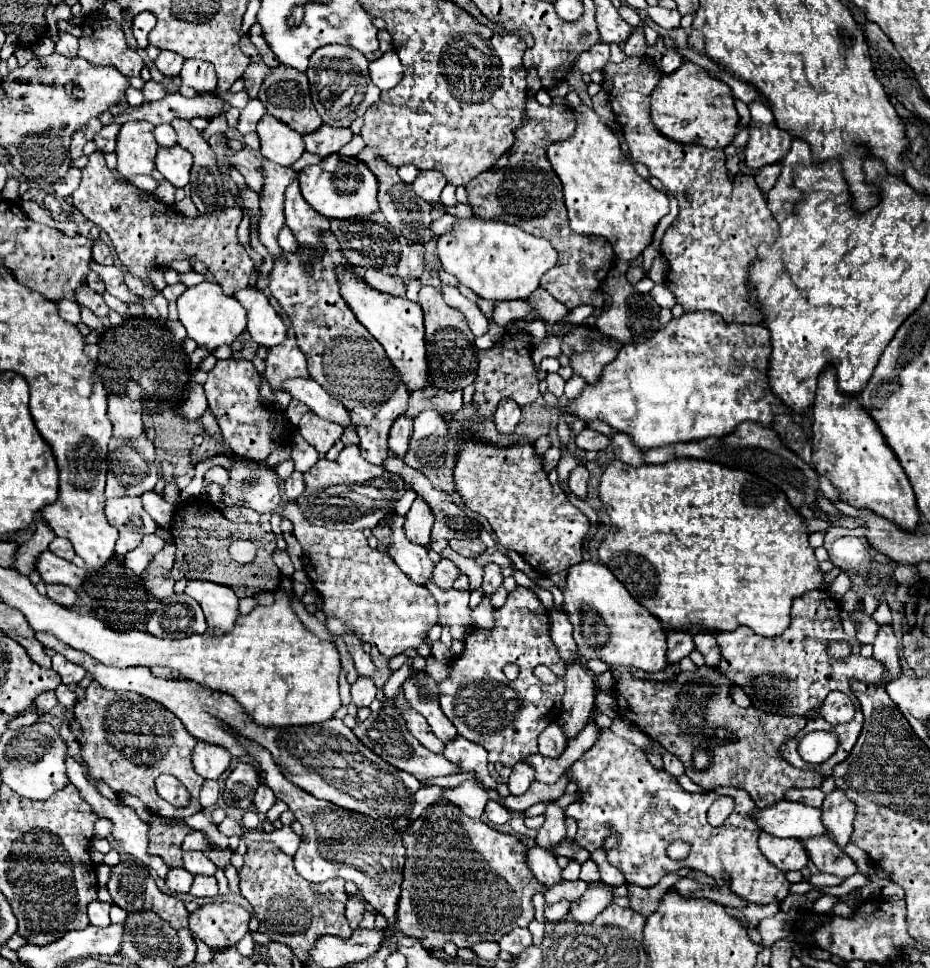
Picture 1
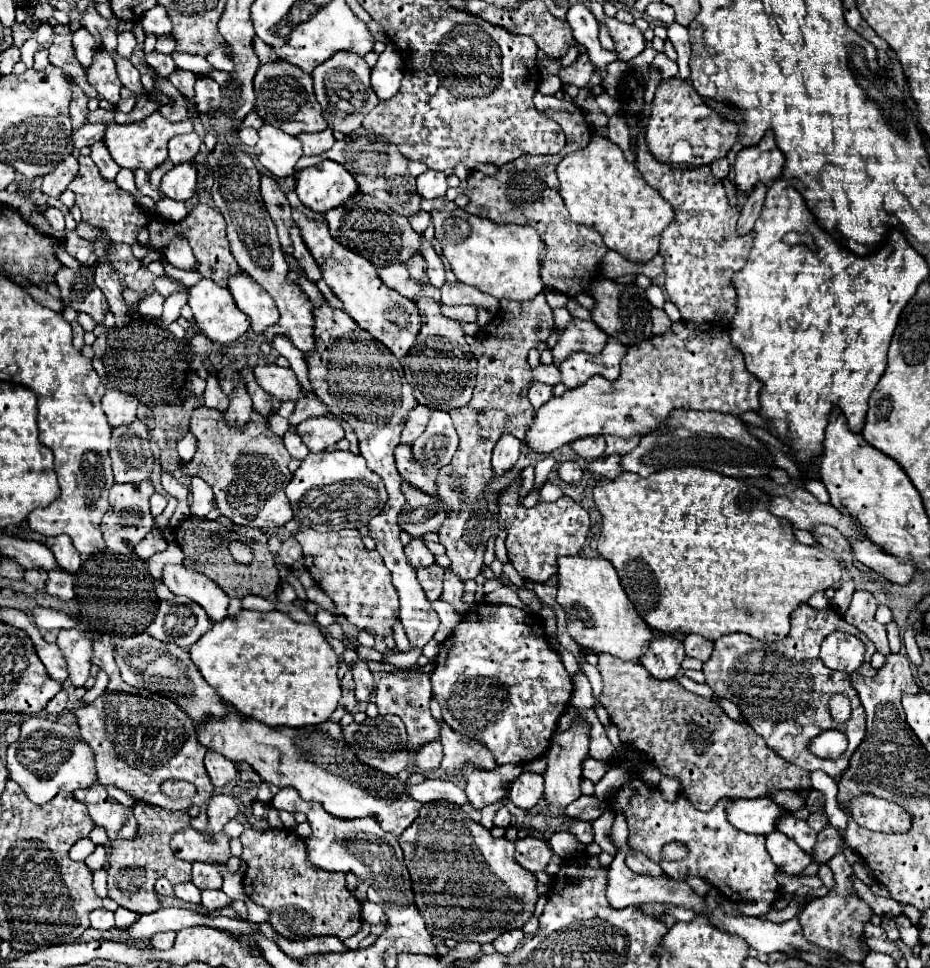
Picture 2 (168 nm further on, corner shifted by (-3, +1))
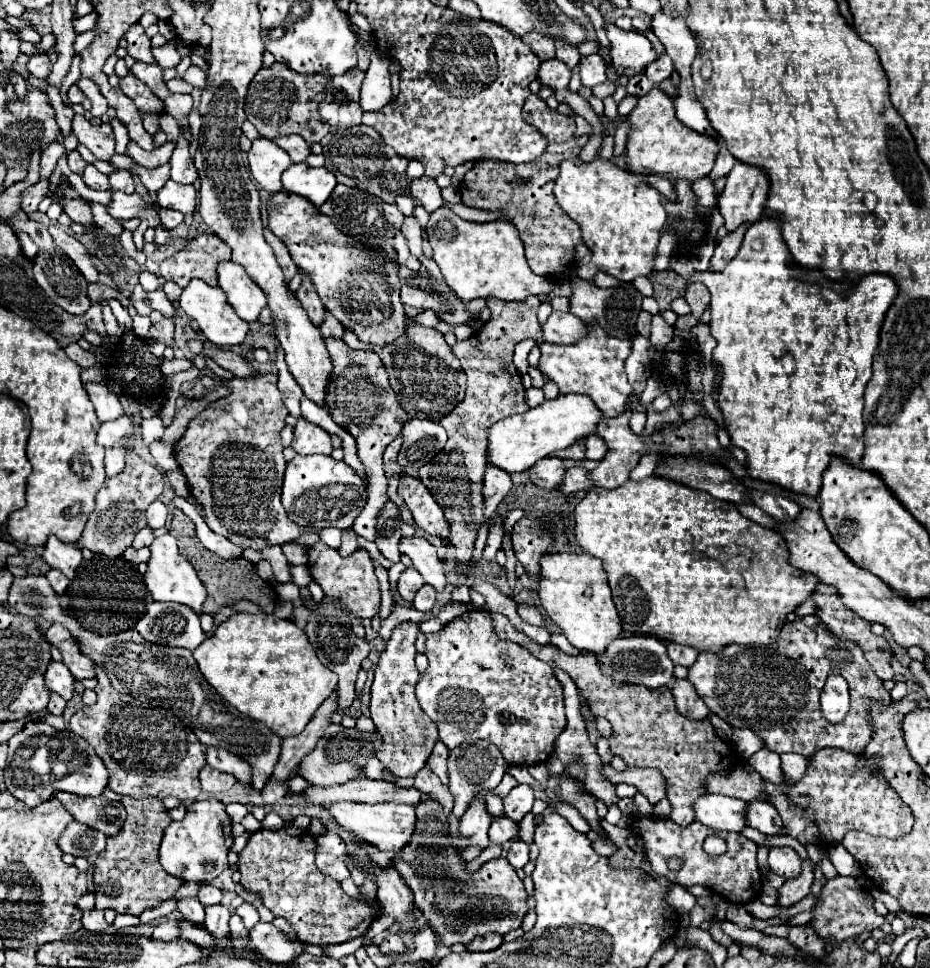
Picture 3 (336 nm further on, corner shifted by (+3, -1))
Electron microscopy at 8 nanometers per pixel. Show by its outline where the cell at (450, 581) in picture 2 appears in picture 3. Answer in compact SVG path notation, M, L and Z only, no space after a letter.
M415 535L413 539L401 539L399 551L411 557L413 567L421 571L427 583L431 583L437 591L445 591L445 573L443 573L441 559L437 557L435 545L431 545L421 535Z

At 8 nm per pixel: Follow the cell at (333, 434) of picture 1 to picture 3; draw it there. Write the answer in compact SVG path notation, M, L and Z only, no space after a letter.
M299 419L293 433L295 433L295 437L293 437L291 447L299 455L309 455L309 453L331 455L331 451L333 451L331 435L325 429L317 427L317 425L313 425L313 423L305 421L305 419Z

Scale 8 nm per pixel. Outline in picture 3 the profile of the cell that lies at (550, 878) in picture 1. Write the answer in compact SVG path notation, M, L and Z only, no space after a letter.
M521 839L513 841L511 843L511 849L507 853L507 859L509 859L509 863L515 869L523 869L529 863L529 845L525 841L521 841Z

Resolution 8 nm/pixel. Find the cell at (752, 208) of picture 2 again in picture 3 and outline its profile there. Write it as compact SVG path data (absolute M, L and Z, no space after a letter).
M743 223L741 227L737 227L735 231L731 231L729 235L725 235L725 237L717 243L715 255L711 257L711 271L723 271L725 265L737 255L745 231L747 231L747 225Z

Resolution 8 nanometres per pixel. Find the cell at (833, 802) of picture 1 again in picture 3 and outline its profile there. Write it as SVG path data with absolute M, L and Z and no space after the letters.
M809 857L803 859L801 875L795 879L787 879L785 885L779 889L779 905L789 907L809 895L809 889L813 885L813 869L815 869L815 863Z

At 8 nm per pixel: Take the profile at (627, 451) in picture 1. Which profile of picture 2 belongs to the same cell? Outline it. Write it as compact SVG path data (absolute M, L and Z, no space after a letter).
M619 455L599 457L587 465L587 471L591 471L597 477L605 477L605 479L615 479L623 473L623 469L619 465Z

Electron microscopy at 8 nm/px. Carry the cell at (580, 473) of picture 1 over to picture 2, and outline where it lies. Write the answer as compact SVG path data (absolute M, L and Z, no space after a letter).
M575 461L561 463L559 469L557 469L557 473L559 473L559 479L565 481L565 483L577 483L583 477L583 469Z

